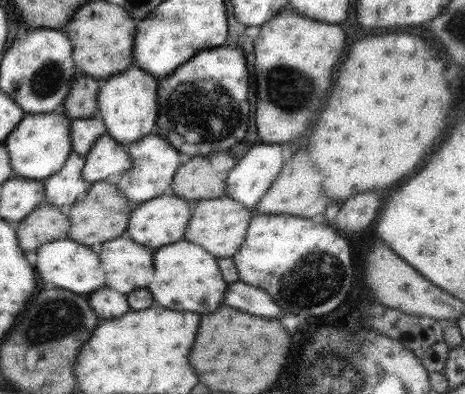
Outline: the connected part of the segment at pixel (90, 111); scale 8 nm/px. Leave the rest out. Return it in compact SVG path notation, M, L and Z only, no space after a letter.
M79 74L72 80L71 88L62 105L64 116L71 119L89 119L96 116L97 92L100 80Z

